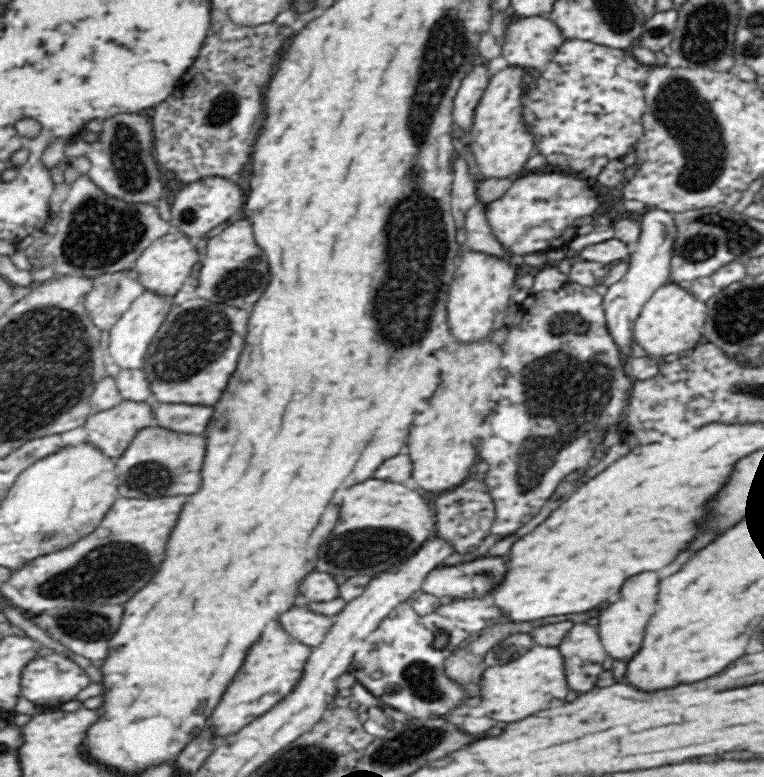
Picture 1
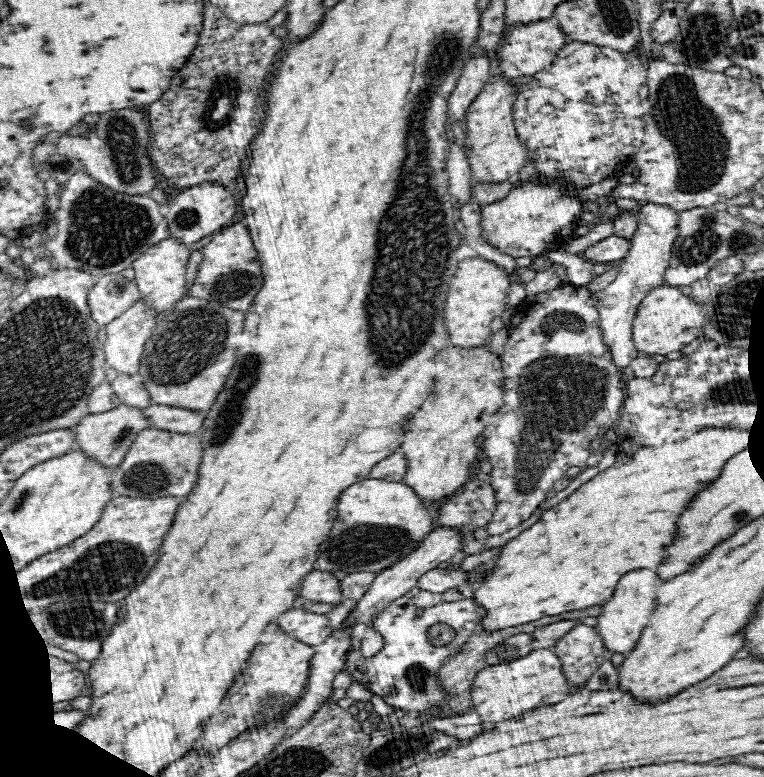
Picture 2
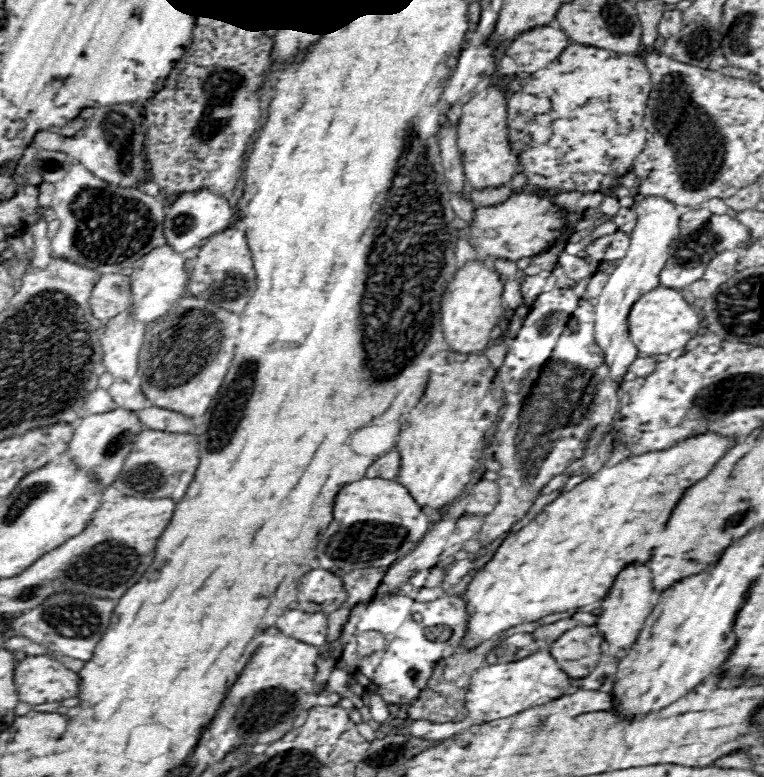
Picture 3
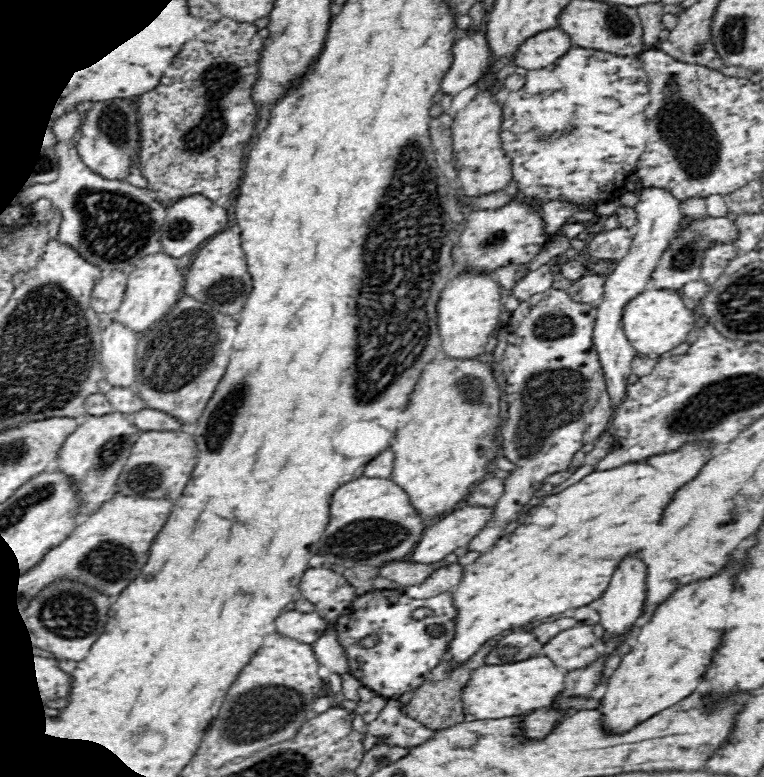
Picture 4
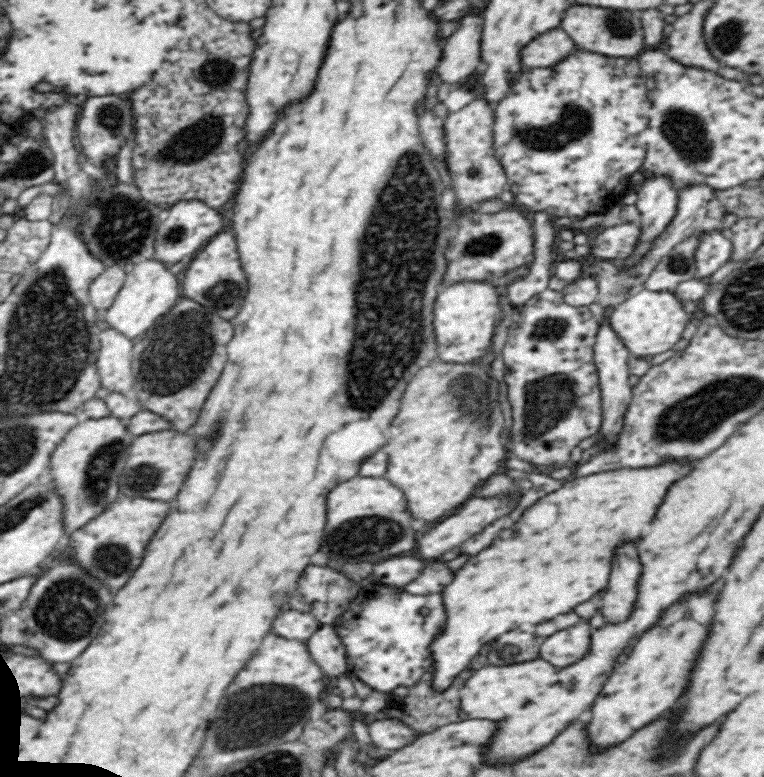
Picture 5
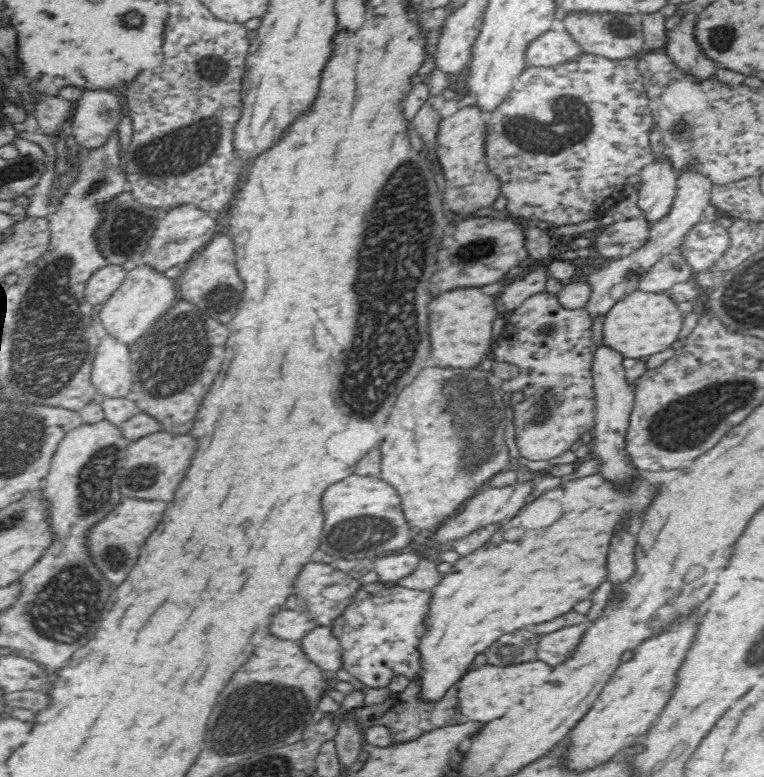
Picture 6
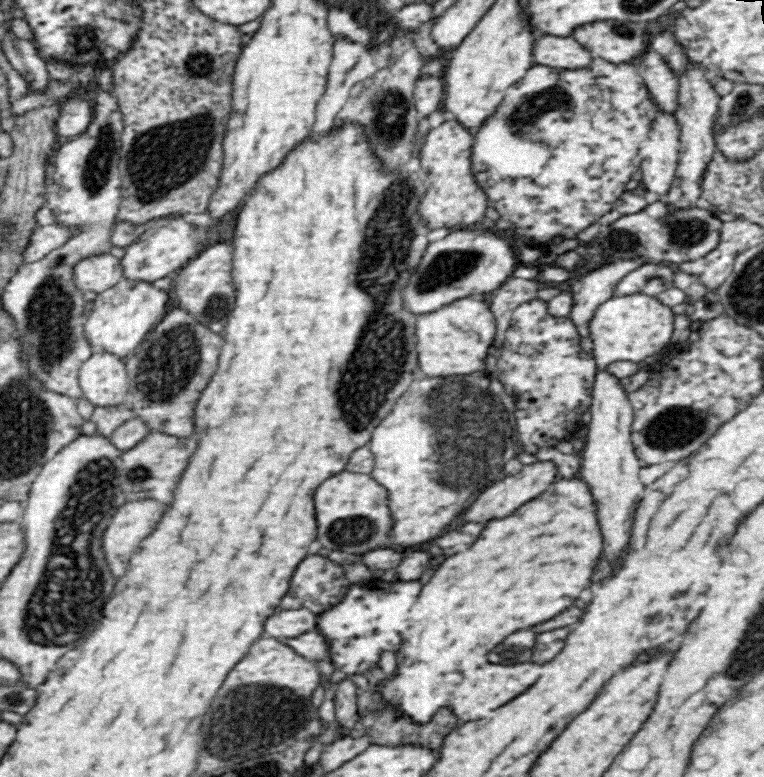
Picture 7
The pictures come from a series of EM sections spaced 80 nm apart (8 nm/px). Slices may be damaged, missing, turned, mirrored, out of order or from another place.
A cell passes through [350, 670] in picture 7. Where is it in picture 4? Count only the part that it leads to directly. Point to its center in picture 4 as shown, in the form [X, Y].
[400, 664]

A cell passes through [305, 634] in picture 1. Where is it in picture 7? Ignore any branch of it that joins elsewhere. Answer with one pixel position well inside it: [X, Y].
[287, 624]

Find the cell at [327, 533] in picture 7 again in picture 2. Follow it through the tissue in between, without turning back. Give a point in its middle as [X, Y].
[379, 522]

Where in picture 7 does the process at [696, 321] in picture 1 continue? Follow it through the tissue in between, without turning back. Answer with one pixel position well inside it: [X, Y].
[628, 329]

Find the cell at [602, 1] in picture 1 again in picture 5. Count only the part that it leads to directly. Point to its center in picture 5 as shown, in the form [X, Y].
[617, 33]

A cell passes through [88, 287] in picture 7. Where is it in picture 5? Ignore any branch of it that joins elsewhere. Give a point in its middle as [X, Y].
[104, 291]

